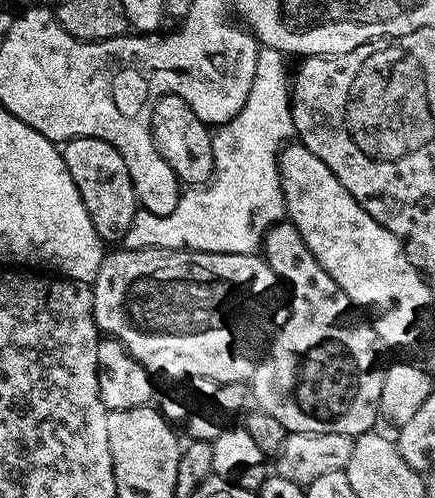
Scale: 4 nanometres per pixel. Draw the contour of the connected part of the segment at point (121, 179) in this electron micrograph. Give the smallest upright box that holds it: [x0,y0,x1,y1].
[63,136,139,242]

